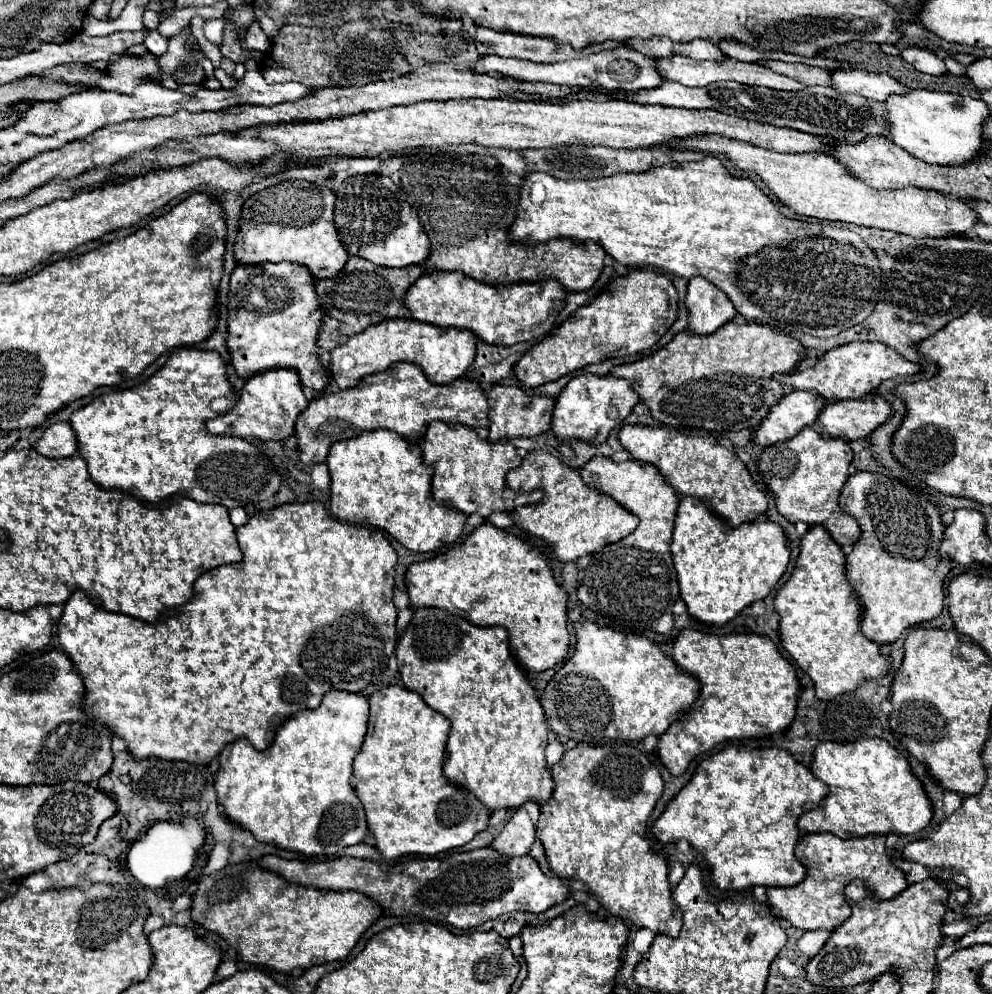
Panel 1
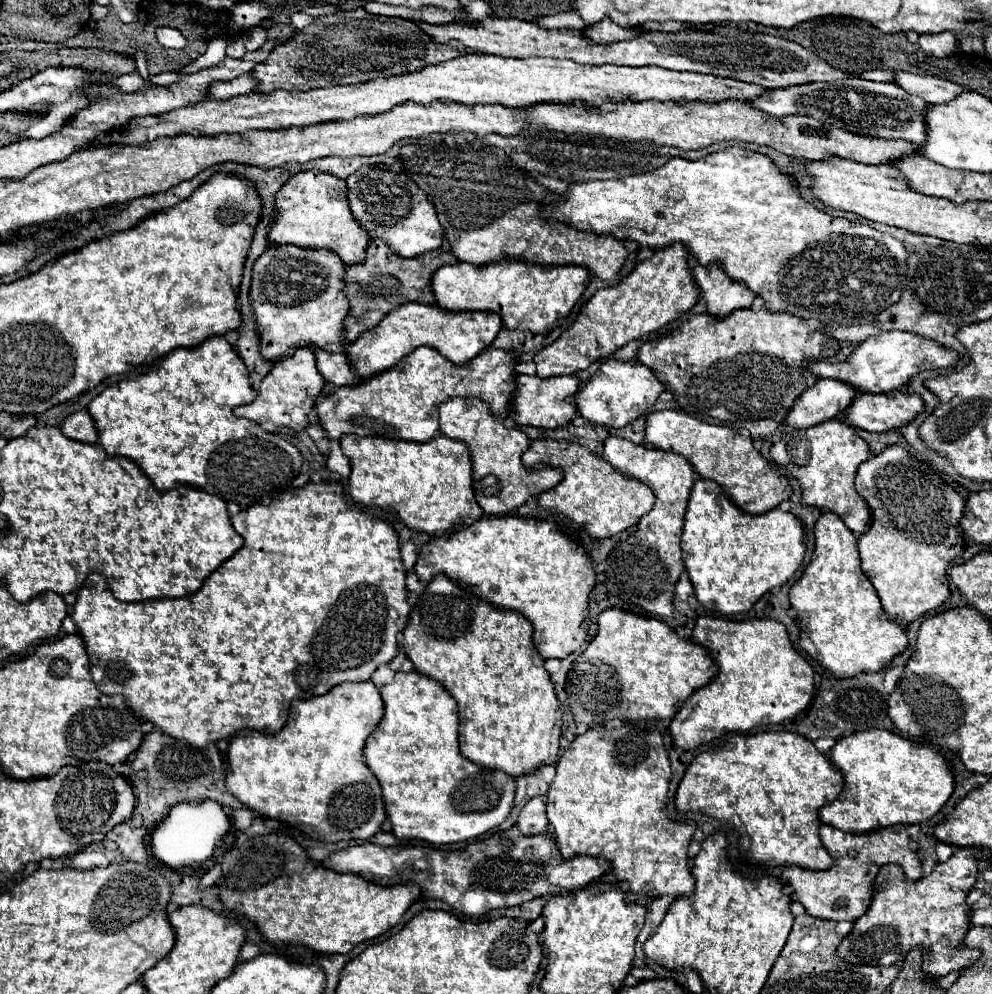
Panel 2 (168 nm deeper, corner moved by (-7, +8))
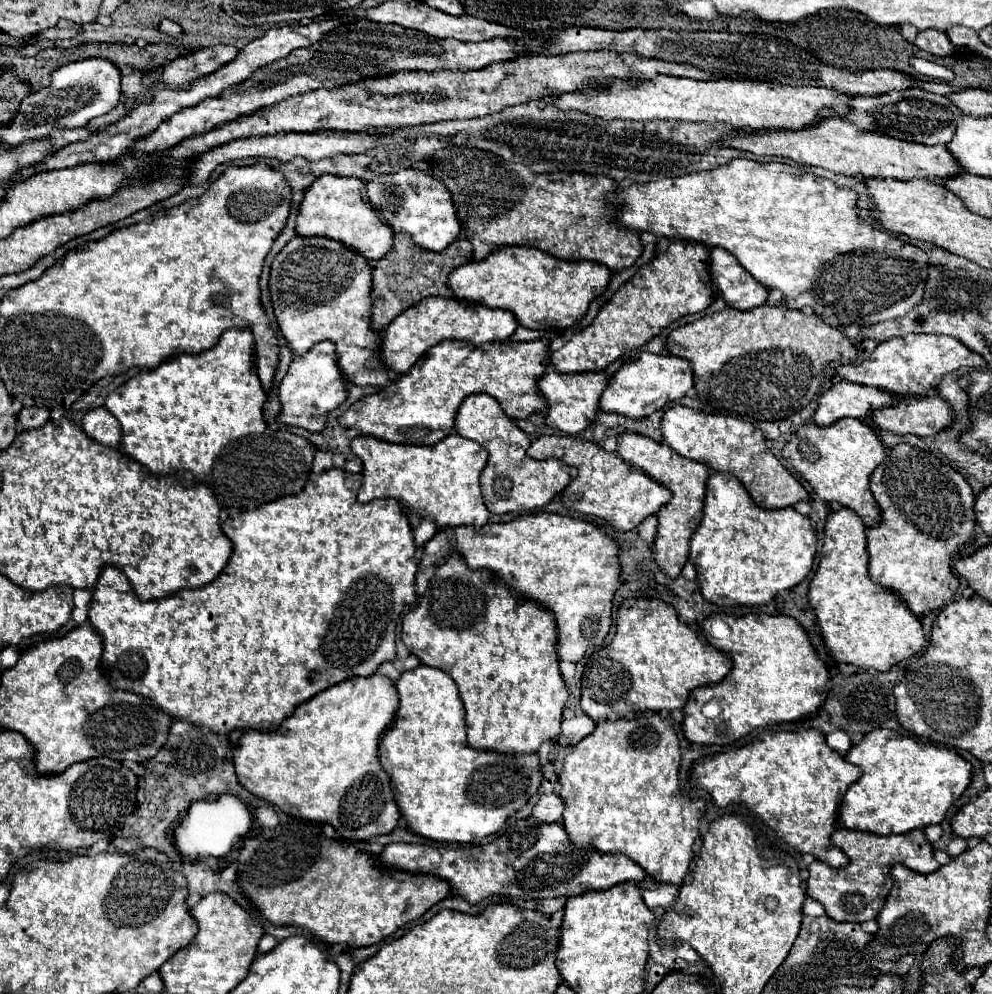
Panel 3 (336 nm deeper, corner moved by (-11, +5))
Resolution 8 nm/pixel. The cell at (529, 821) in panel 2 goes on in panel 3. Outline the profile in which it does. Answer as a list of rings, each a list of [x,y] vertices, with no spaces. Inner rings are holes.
[[[549,793],[549,795],[541,795],[539,801],[533,807],[533,819],[537,823],[561,823],[561,815],[563,815],[563,801],[559,795]]]

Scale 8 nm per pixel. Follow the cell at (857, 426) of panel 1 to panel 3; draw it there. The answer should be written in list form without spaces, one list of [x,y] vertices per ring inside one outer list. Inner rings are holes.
[[[907,397],[891,407],[873,411],[873,423],[895,435],[935,435],[953,419],[953,409],[941,397]]]

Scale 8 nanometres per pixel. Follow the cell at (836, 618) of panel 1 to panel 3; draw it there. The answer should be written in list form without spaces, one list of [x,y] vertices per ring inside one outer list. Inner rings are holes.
[[[851,509],[829,513],[819,567],[809,583],[809,605],[821,627],[823,643],[835,663],[847,663],[859,671],[889,671],[925,647],[919,619],[891,591],[871,583],[867,573],[865,525]]]

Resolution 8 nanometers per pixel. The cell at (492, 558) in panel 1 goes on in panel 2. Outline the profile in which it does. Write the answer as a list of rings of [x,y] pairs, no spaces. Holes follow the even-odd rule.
[[[519,516],[481,518],[453,534],[431,538],[417,556],[415,572],[423,584],[429,584],[439,572],[447,574],[453,582],[489,600],[493,606],[519,610],[527,620],[531,620],[535,630],[533,644],[543,658],[567,658],[583,646],[589,634],[589,592],[597,582],[597,572],[585,548],[561,532],[553,520],[533,520]]]

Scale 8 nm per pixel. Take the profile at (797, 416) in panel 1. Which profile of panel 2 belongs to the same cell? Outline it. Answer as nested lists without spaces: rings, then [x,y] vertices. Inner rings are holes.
[[[817,380],[815,386],[803,392],[803,396],[789,410],[785,424],[793,428],[809,428],[839,416],[857,396],[851,384],[839,380]]]

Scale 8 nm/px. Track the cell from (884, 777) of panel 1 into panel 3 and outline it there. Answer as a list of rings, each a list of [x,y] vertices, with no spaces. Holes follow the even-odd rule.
[[[875,729],[855,743],[845,761],[861,769],[857,783],[849,787],[839,807],[839,821],[847,829],[891,835],[941,823],[953,801],[971,781],[971,763],[955,751],[923,743],[891,729]]]

